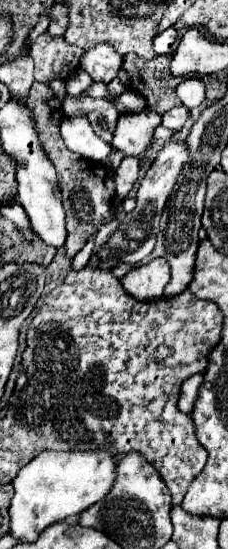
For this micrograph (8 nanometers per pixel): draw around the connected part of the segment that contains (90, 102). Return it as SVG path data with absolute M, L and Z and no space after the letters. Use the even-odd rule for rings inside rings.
M85 95L83 99L79 99L79 107L81 107L81 111L97 113L97 135L105 143L111 143L113 131L115 131L117 119L119 119L119 113L113 107L113 103L107 99L91 99Z

